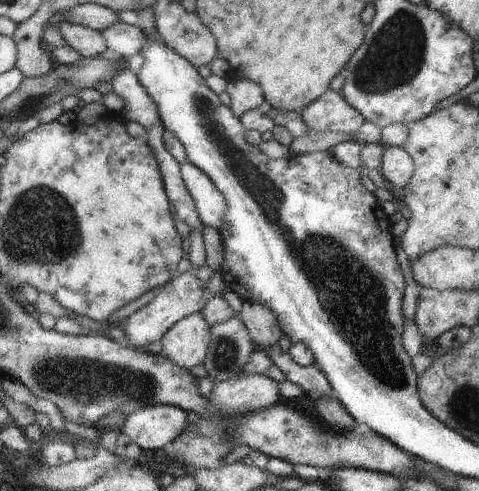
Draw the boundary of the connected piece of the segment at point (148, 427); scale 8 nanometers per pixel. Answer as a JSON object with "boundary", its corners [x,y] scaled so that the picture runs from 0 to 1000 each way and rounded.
{"boundary":[[[307,823],[263,847],[251,880],[303,916],[326,916],[370,890],[390,862],[390,839],[353,823]]]}

